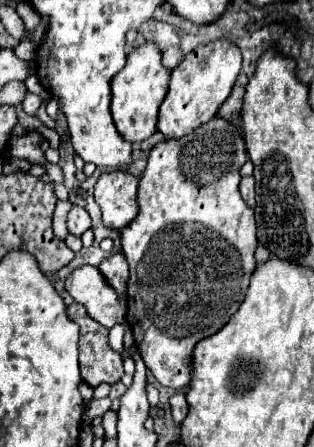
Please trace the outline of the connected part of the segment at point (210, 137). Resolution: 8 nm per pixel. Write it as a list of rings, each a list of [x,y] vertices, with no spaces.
[[[216,115],[212,117],[212,121],[196,127],[192,133],[186,133],[180,139],[164,139],[162,143],[156,143],[150,151],[148,157],[148,165],[146,171],[140,177],[140,185],[138,185],[138,205],[140,205],[140,213],[138,217],[124,227],[122,231],[122,253],[130,263],[130,279],[128,279],[128,313],[126,313],[126,321],[132,329],[136,347],[146,363],[146,367],[152,371],[152,375],[156,377],[158,383],[162,383],[164,387],[172,387],[172,389],[184,389],[190,381],[192,381],[192,351],[196,347],[198,341],[202,341],[204,337],[214,335],[216,331],[220,331],[230,317],[236,313],[236,309],[242,305],[246,291],[248,291],[248,283],[252,273],[256,271],[256,247],[258,247],[258,239],[256,239],[256,219],[254,219],[254,211],[244,205],[240,193],[238,193],[238,185],[240,185],[240,167],[248,161],[248,153],[246,153],[246,145],[244,145],[244,137],[242,137],[242,129],[228,123],[224,117]]]

